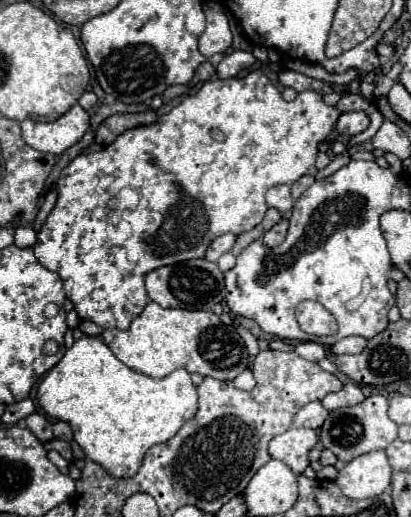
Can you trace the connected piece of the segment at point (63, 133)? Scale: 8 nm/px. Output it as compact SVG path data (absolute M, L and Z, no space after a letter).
M74 105L54 123L38 123L32 119L22 121L22 139L38 151L60 155L68 147L78 143L88 127L90 127L88 111L82 109L80 105Z

